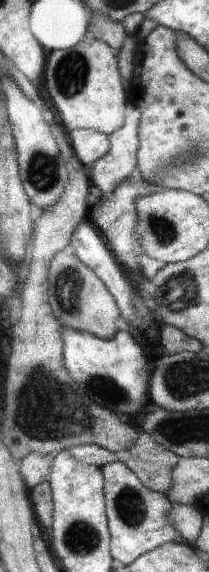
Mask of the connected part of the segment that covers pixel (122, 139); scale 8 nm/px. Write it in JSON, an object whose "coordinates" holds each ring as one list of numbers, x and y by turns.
{"coordinates":[[131,103,126,106,126,122,122,129,118,132,114,132,108,136,111,150,101,157,97,162,90,166,90,182,92,186,97,186,103,196,109,196,111,193,121,185,125,183,125,179,129,179,134,174,138,163,138,131,139,127,139,110,137,107,133,107]]}

